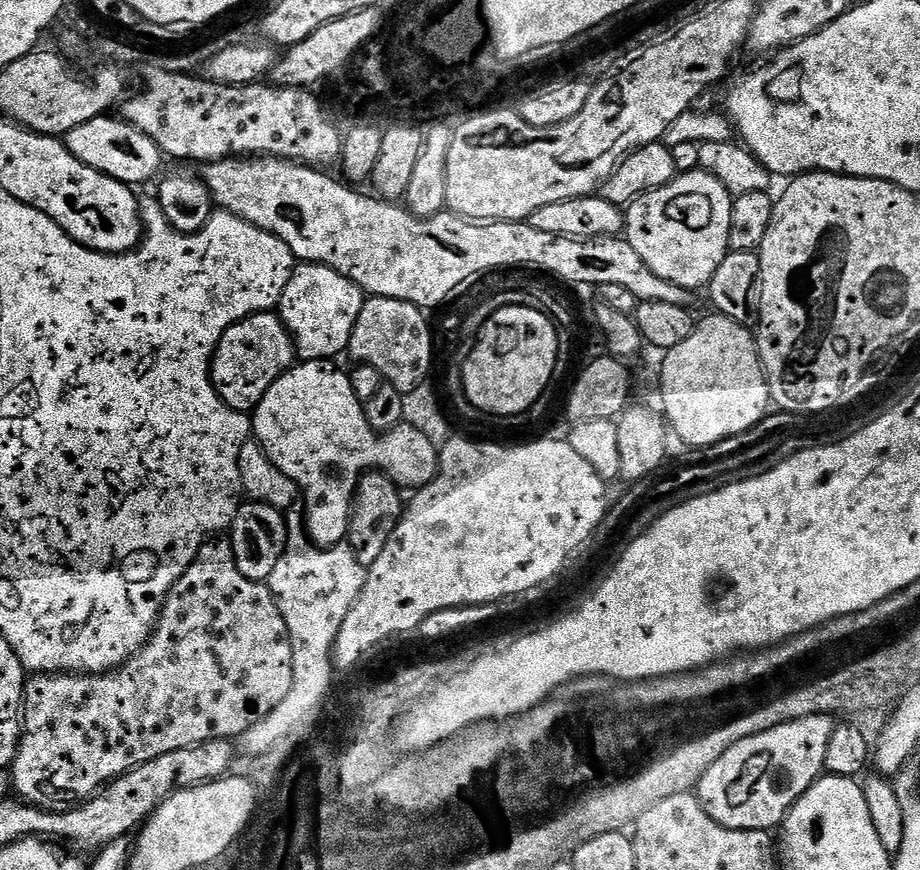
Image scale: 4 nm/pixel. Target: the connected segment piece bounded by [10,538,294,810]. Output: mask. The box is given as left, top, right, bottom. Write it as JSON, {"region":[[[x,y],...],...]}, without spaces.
{"region":[[[213,538],[206,541],[196,555],[196,561],[174,582],[170,594],[164,599],[156,629],[147,644],[120,668],[113,672],[99,674],[36,674],[25,683],[24,707],[22,709],[22,731],[20,748],[16,751],[16,760],[10,769],[12,787],[15,795],[23,803],[32,804],[35,808],[60,810],[65,806],[83,802],[99,793],[102,786],[117,780],[122,774],[142,766],[146,762],[154,762],[154,758],[162,758],[162,754],[170,754],[174,750],[186,750],[196,744],[205,744],[211,740],[227,740],[239,738],[248,728],[254,726],[262,718],[266,718],[290,694],[294,670],[292,669],[292,643],[286,630],[286,618],[282,618],[282,610],[278,610],[276,593],[267,583],[251,580],[238,570],[232,541],[228,538]]]}

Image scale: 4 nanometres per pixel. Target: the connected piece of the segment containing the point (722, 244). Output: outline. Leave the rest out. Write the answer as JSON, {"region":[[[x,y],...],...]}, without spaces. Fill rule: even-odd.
{"region":[[[706,171],[682,172],[668,184],[647,191],[627,205],[626,239],[658,278],[686,290],[703,289],[730,251],[730,210],[734,197],[718,178]]]}

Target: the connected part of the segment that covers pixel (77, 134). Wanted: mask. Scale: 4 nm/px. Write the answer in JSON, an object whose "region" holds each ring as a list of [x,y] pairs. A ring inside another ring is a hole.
{"region":[[[105,114],[98,118],[90,118],[90,122],[82,122],[82,126],[74,126],[64,135],[63,142],[78,158],[78,162],[86,162],[94,170],[114,178],[118,182],[129,186],[144,184],[160,168],[162,153],[160,148],[154,142],[154,138],[146,138],[138,126],[128,123],[123,118],[117,118],[115,115]]]}

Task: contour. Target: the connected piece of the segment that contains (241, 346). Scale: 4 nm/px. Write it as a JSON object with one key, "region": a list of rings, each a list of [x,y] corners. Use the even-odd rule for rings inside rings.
{"region":[[[275,311],[256,312],[222,334],[212,355],[212,384],[226,406],[252,414],[262,402],[266,390],[270,390],[277,378],[293,367],[296,359],[296,345],[279,315]]]}

